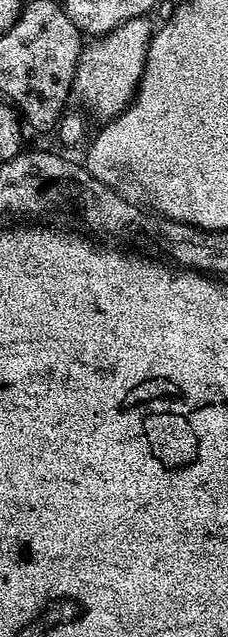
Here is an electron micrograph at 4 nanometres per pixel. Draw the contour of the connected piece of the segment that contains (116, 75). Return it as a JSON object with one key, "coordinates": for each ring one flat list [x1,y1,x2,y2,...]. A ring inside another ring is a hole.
{"coordinates":[[147,17,128,19,126,23,91,41,80,55,72,92,75,97,77,95,88,107,100,114,101,119,113,119,118,116,137,92,146,65,150,39,154,33,148,21]]}

